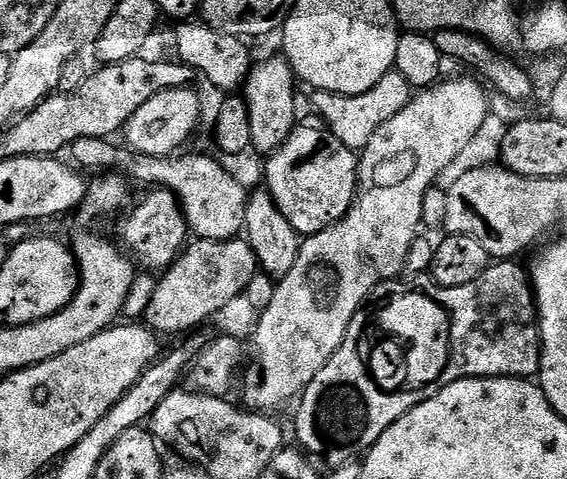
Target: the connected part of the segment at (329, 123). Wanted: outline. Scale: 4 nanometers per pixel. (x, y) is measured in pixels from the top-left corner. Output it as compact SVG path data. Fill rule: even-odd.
M392 72L377 80L377 84L369 88L369 92L331 94L327 90L315 90L312 95L311 102L315 105L316 112L323 117L322 125L333 136L337 136L337 140L341 140L345 148L361 152L369 144L369 140L373 140L373 135L377 133L377 128L381 128L381 124L389 124L389 120L393 120L397 112L410 104L413 87L409 80L405 80L405 76Z

